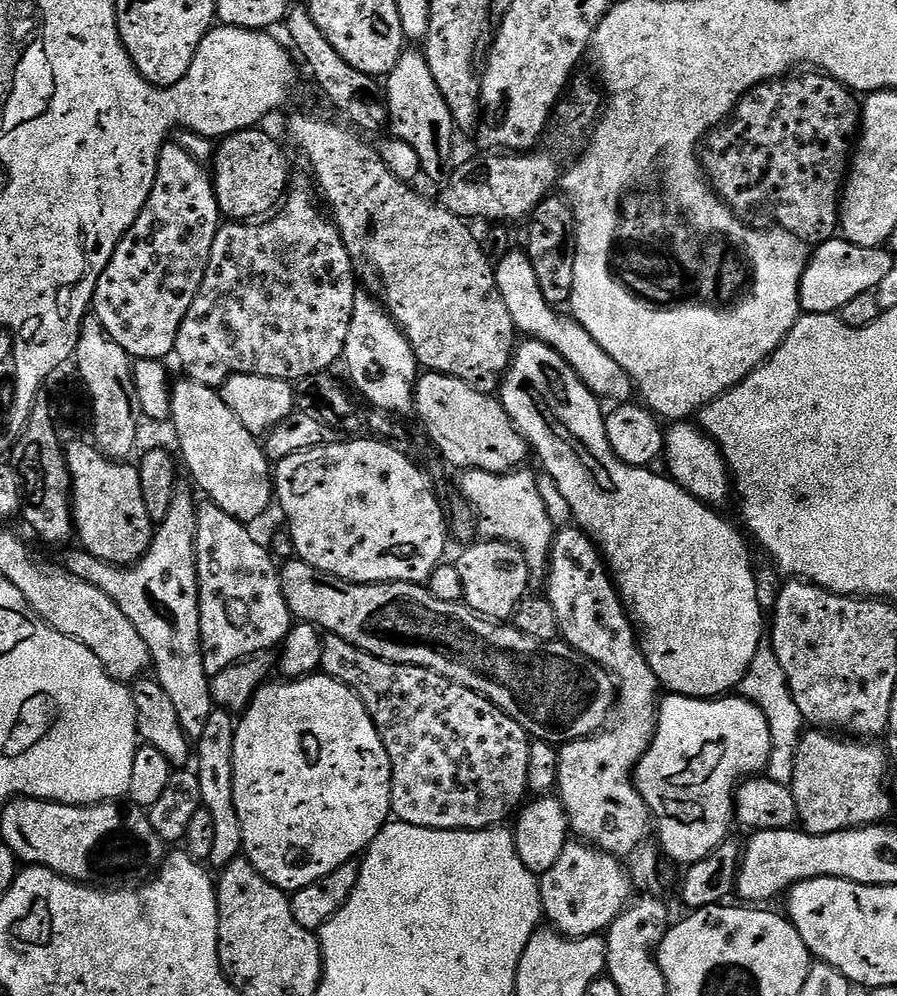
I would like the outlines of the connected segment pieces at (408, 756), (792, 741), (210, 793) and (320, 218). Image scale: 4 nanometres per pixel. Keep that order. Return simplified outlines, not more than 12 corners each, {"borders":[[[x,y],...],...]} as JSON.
{"borders":[[[331,634],[392,763],[392,816],[495,828],[533,741],[442,674]],[[760,647],[738,692],[766,714],[767,776],[791,785],[806,728],[786,674]],[[214,710],[194,744],[216,870],[241,859],[233,713]],[[295,181],[224,222],[183,375],[291,382],[344,355],[353,253]]]}

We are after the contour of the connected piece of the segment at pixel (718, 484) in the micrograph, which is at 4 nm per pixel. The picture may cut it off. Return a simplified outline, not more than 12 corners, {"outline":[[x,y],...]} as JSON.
{"outline":[[695,423],[665,431],[667,475],[721,506],[734,481],[720,447]]}

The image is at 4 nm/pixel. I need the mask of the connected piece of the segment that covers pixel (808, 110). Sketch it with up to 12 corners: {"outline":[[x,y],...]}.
{"outline":[[820,70],[767,81],[707,133],[732,208],[833,239],[862,104]]}

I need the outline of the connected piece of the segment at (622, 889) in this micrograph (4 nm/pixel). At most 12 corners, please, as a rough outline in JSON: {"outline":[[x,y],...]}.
{"outline":[[568,842],[540,882],[547,923],[577,940],[632,903],[621,857]]}

